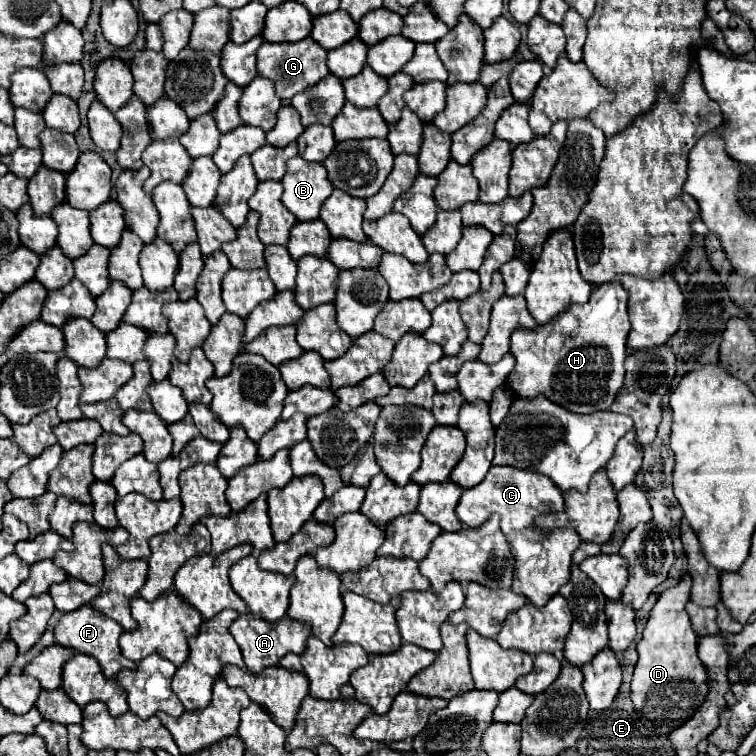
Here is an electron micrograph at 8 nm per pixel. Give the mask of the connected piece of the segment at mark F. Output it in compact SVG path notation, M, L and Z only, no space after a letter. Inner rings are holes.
M83 606L83 608L75 610L75 612L63 614L61 620L59 620L57 626L55 626L55 640L57 640L61 646L73 648L77 654L87 654L87 656L95 658L95 660L99 662L101 672L103 672L105 678L115 678L115 674L117 674L119 670L123 670L123 668L129 668L129 670L135 668L135 662L127 662L127 658L123 658L123 656L119 654L117 640L119 640L121 634L123 634L123 628L121 628L115 620L111 620L111 618L107 618L107 616L103 616L103 614L99 614L99 612L93 610L91 606Z

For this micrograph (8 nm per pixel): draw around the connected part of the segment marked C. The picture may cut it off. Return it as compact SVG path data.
M491 466L485 480L477 484L471 490L463 490L459 504L455 508L457 518L467 528L477 528L491 514L501 516L501 530L503 534L509 534L511 530L523 530L527 526L533 526L535 518L541 514L553 514L563 512L563 494L561 490L547 478L535 472L515 470L513 466Z

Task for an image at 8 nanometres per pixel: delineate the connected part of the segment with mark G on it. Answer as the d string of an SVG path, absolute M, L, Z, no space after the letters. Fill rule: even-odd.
M311 36L295 42L295 44L267 44L263 42L257 50L257 70L259 76L269 78L275 86L277 96L283 102L289 102L299 90L305 90L307 86L313 86L321 78L329 74L327 68L327 50L323 50Z

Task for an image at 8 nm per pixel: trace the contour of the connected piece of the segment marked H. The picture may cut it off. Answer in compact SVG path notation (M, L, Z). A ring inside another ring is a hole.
M615 280L599 286L587 304L571 306L545 326L515 330L515 334L511 334L515 368L505 382L513 398L545 396L577 414L609 410L625 380L625 344L631 330L627 303L627 292L621 282Z

